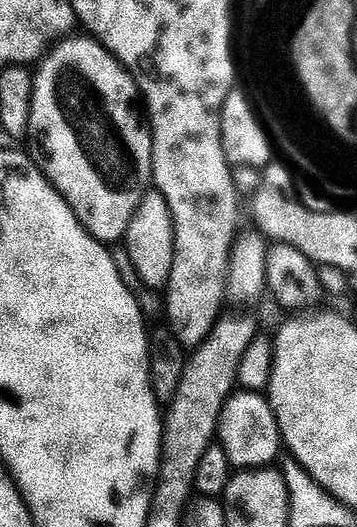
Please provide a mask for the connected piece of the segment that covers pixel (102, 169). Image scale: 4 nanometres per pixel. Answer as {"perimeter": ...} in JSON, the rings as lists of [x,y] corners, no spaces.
{"perimeter":[[[90,36],[79,37],[60,41],[38,63],[39,74],[37,70],[34,75],[35,91],[27,129],[31,154],[35,157],[34,165],[42,170],[44,178],[63,197],[65,204],[69,204],[85,230],[104,244],[122,243],[139,201],[153,178],[144,165],[151,161],[151,132],[141,117],[140,107],[139,110],[135,107],[135,98],[140,97],[140,92],[131,73],[103,47],[103,43]]]}

